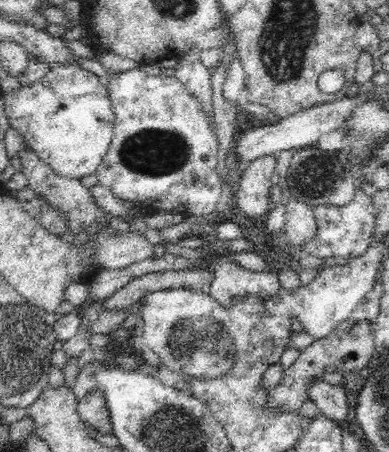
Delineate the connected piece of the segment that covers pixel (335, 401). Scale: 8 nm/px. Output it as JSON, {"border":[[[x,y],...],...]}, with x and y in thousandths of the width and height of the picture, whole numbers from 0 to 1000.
{"border":[[[805,836],[789,865],[794,865],[794,883],[815,896],[825,916],[869,936],[892,925],[902,898],[877,854],[848,850],[823,836]]]}

